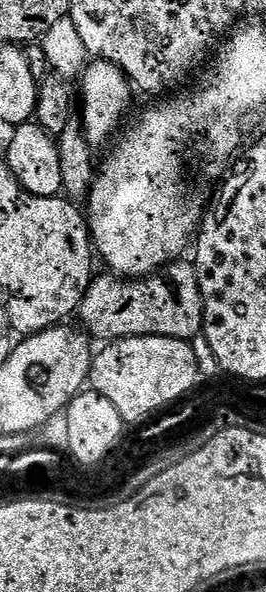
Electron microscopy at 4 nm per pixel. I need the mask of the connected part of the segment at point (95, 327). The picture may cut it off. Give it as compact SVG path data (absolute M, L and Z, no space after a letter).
M177 259L164 273L143 278L124 278L118 274L98 274L90 281L78 309L82 330L100 343L133 337L165 337L194 340L204 330L205 312L196 266L189 260Z

